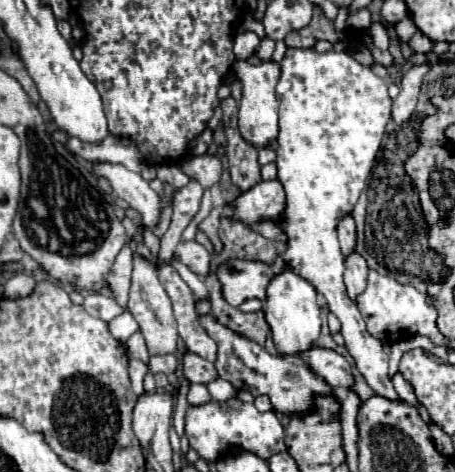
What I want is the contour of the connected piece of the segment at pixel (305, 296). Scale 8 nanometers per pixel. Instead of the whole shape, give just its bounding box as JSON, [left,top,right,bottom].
[265,269,321,357]

